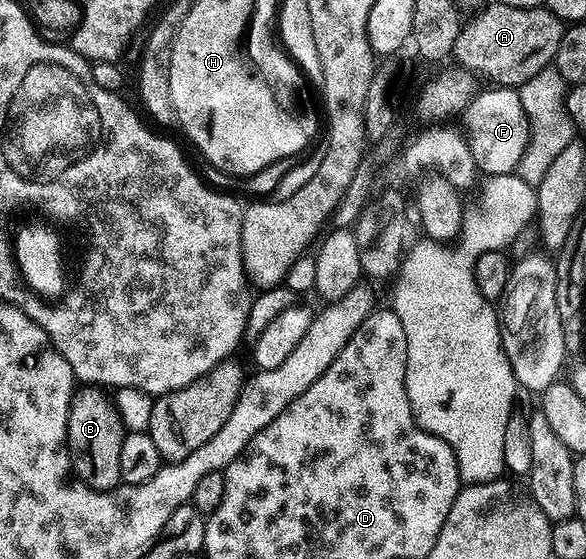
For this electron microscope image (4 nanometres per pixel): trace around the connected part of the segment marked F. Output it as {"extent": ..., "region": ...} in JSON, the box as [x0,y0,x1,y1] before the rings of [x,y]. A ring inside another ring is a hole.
{"extent":[466,86,530,175],"region":[[[509,86],[486,88],[483,94],[475,93],[466,107],[466,120],[471,132],[468,141],[476,165],[483,175],[513,174],[530,142],[530,122],[517,89]]]}

